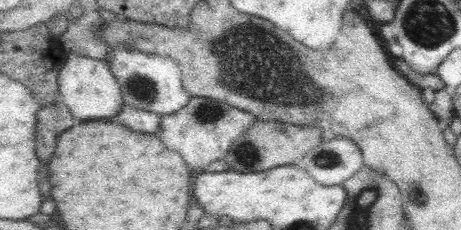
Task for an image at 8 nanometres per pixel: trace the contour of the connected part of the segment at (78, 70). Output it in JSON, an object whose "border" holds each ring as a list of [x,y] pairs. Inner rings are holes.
{"border":[[[67,53],[65,62],[58,72],[59,100],[65,103],[70,113],[80,121],[99,119],[114,120],[117,112],[124,105],[120,86],[111,74],[105,61],[93,57]]]}

